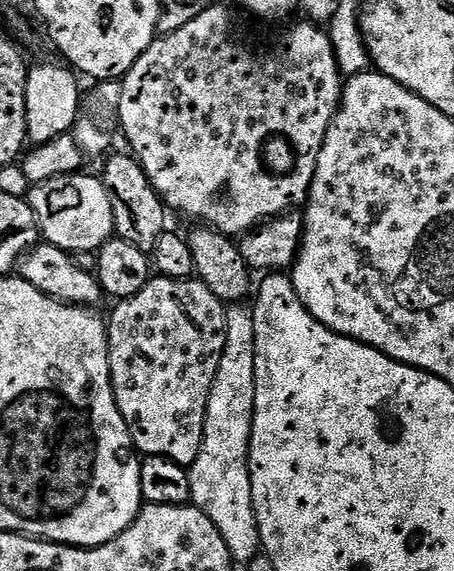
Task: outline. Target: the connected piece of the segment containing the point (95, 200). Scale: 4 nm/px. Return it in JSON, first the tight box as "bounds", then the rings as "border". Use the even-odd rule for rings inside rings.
{"bounds":[28,172,116,252],"border":[[[85,172],[63,174],[57,178],[51,178],[48,182],[33,185],[28,192],[28,203],[32,205],[34,216],[40,225],[40,233],[43,241],[49,246],[57,246],[65,252],[77,250],[99,251],[113,237],[116,225],[110,208],[110,196],[106,192],[103,181],[99,177],[91,178]]]}

